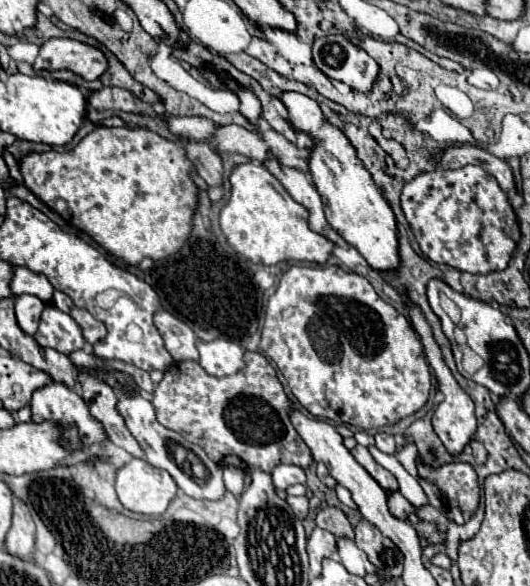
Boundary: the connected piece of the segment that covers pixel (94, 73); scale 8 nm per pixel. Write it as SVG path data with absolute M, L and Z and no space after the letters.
M51 38L39 48L39 56L31 64L33 70L71 70L85 80L97 80L107 70L105 56L93 46L69 38Z

